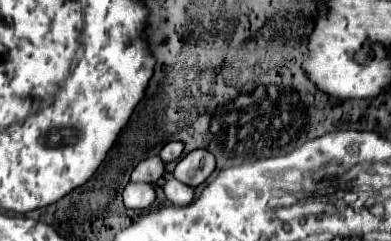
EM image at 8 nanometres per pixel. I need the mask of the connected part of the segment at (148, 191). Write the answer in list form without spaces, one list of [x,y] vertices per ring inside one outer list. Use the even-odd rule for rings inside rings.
[[[128,183],[122,197],[128,209],[146,209],[156,199],[156,191],[152,183]]]

